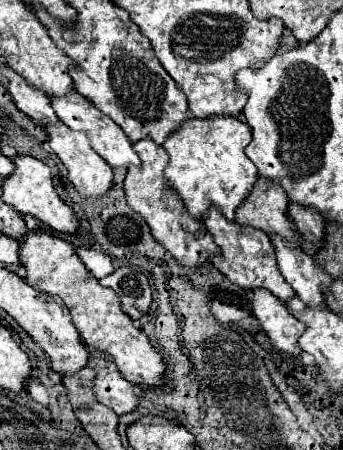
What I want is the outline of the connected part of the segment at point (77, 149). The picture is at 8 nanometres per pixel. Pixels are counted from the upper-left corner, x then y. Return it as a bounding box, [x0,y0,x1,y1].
[47,122,113,198]

